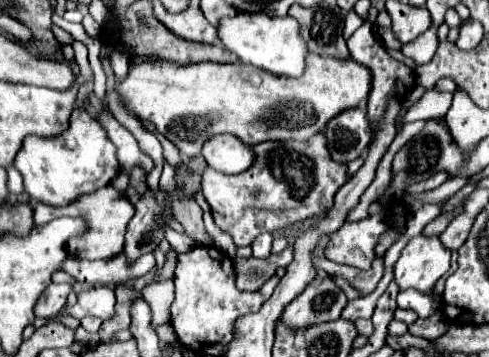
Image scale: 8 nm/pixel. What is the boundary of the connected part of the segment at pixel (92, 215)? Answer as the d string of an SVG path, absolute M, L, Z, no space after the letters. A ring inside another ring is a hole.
M110 185L98 189L98 193L88 193L86 197L78 197L74 205L64 205L64 207L52 207L52 205L42 205L42 203L34 205L36 225L44 225L44 221L52 221L56 217L66 217L66 215L82 217L88 227L86 233L82 233L80 237L70 237L67 241L68 255L78 257L78 259L110 259L110 257L120 255L124 249L124 233L126 233L128 221L134 215L134 205Z

